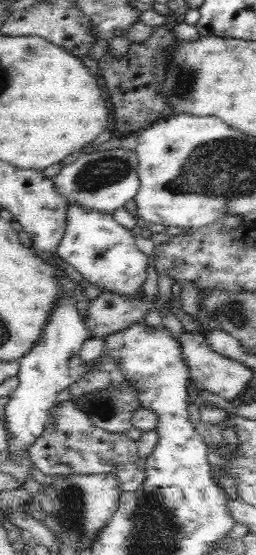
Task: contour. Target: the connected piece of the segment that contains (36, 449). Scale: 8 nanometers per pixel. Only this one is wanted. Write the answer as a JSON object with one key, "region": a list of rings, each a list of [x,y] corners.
{"region":[[[72,400],[52,409],[49,418],[50,421],[56,419],[56,425],[45,425],[44,433],[34,439],[29,447],[31,460],[44,475],[107,473],[117,477],[121,493],[135,493],[144,483],[145,459],[138,455],[137,442],[129,434],[115,434],[100,429],[97,424],[90,422],[89,414],[82,411],[80,404]]]}

